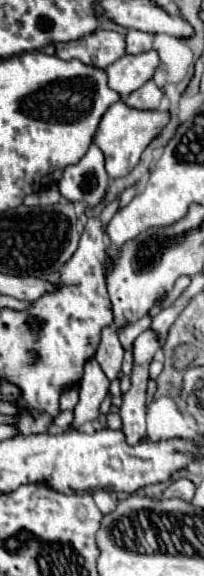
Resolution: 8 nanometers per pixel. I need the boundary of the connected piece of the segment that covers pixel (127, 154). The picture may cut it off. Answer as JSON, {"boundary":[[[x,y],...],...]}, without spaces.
{"boundary":[[[123,101],[113,103],[103,119],[99,121],[97,133],[93,143],[103,151],[105,155],[105,167],[111,177],[123,177],[133,171],[133,167],[139,163],[139,157],[143,149],[151,143],[151,139],[161,131],[163,125],[167,125],[169,113],[167,111],[139,111],[133,107],[127,107]]]}

